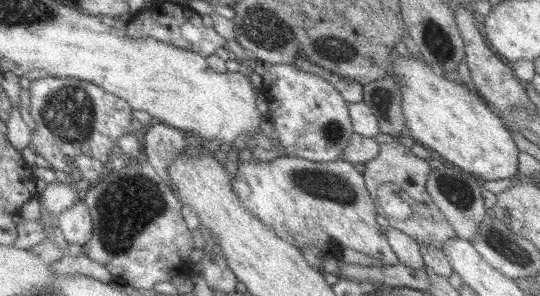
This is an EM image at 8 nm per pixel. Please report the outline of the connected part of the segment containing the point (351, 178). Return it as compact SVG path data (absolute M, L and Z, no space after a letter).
M277 156L268 162L249 160L236 161L236 164L236 174L231 178L232 191L240 203L282 241L296 246L299 250L303 245L330 245L336 252L352 249L362 255L368 255L373 261L380 259L382 266L394 266L397 263L397 257L388 245L385 232L381 230L377 205L366 191L363 175L358 173L351 163L342 159L314 163L298 157Z

